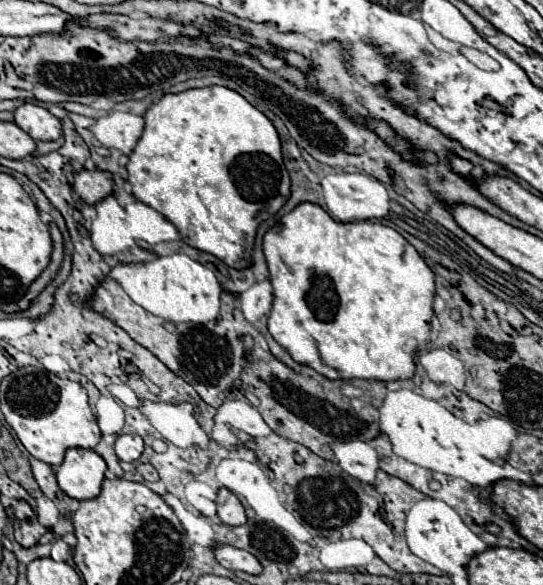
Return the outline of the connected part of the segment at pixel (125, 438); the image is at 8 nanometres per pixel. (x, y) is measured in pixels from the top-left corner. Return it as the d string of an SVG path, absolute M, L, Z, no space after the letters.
M121 434L121 436L117 436L115 452L117 452L119 460L135 462L135 460L139 460L139 456L143 452L143 440L137 434Z

